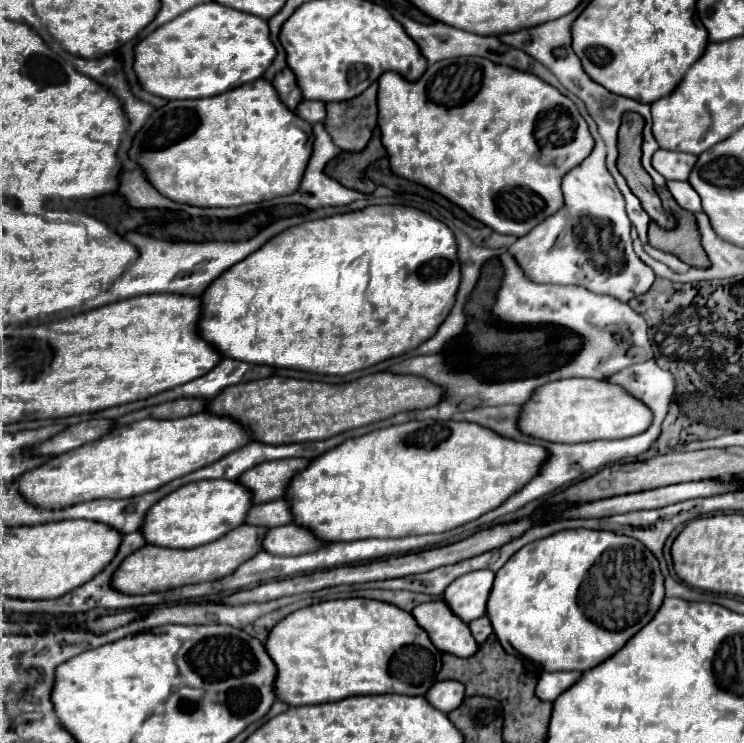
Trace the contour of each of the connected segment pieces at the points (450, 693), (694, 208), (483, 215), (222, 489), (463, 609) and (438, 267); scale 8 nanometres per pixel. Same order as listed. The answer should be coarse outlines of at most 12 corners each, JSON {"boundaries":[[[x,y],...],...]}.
{"boundaries":[[[436,682],[426,694],[434,708],[448,714],[464,702],[464,684]],[[666,182],[676,202],[700,212],[700,196],[688,182]],[[480,56],[378,80],[392,172],[500,234],[594,148],[570,98]],[[238,480],[186,484],[146,514],[148,544],[194,548],[246,522]],[[470,572],[444,600],[464,622],[486,614],[494,572]],[[412,206],[270,238],[202,296],[222,356],[346,376],[430,340],[458,244]]]}

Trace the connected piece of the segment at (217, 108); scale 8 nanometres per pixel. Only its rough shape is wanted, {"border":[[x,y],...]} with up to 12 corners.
{"border":[[258,78],[170,100],[130,158],[166,198],[298,190],[312,126]]}

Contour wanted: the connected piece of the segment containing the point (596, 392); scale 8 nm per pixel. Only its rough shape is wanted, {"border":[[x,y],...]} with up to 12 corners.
{"border":[[618,384],[538,388],[518,428],[568,444],[644,432],[652,410]]}

